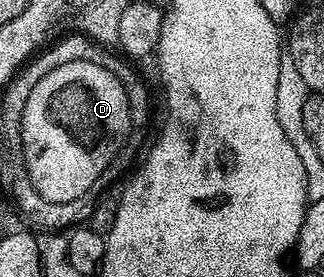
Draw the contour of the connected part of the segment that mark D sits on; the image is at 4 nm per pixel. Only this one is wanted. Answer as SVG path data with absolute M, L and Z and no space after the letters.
M69 61L69 65L57 65L57 69L53 69L53 73L41 77L41 81L37 81L37 85L33 85L33 89L29 93L29 101L25 101L25 113L21 121L21 137L23 138L23 161L27 166L29 181L33 183L37 193L41 193L41 197L45 197L45 201L64 203L86 195L96 186L102 171L109 166L111 159L128 142L128 135L131 134L131 131L131 110L127 100L127 90L123 88L121 81L117 81L117 77L113 77L113 73L109 73L109 69L105 69L101 65L93 65L93 61Z

